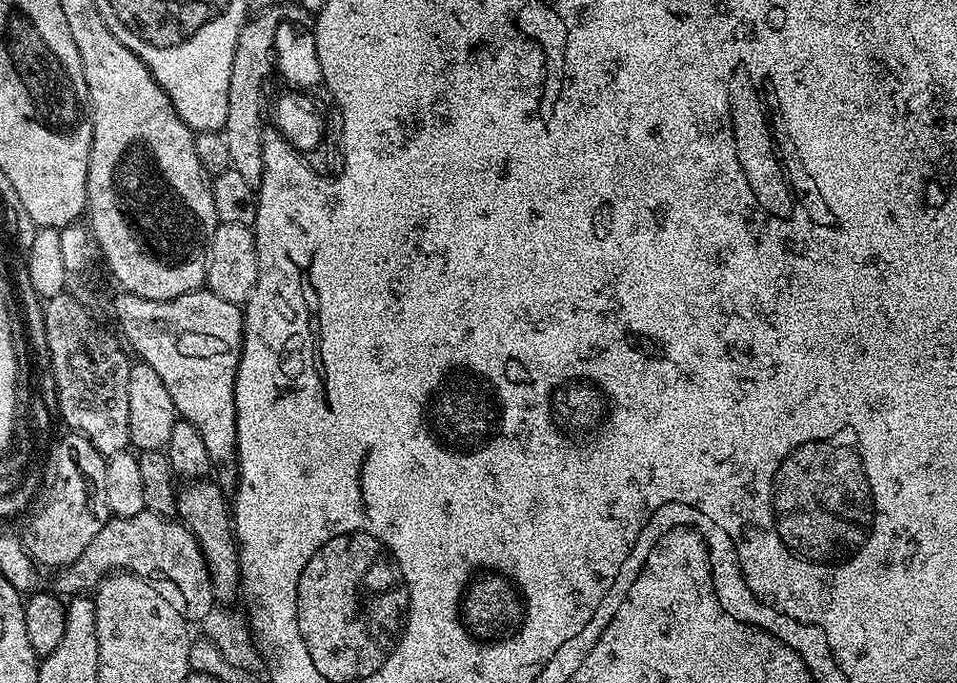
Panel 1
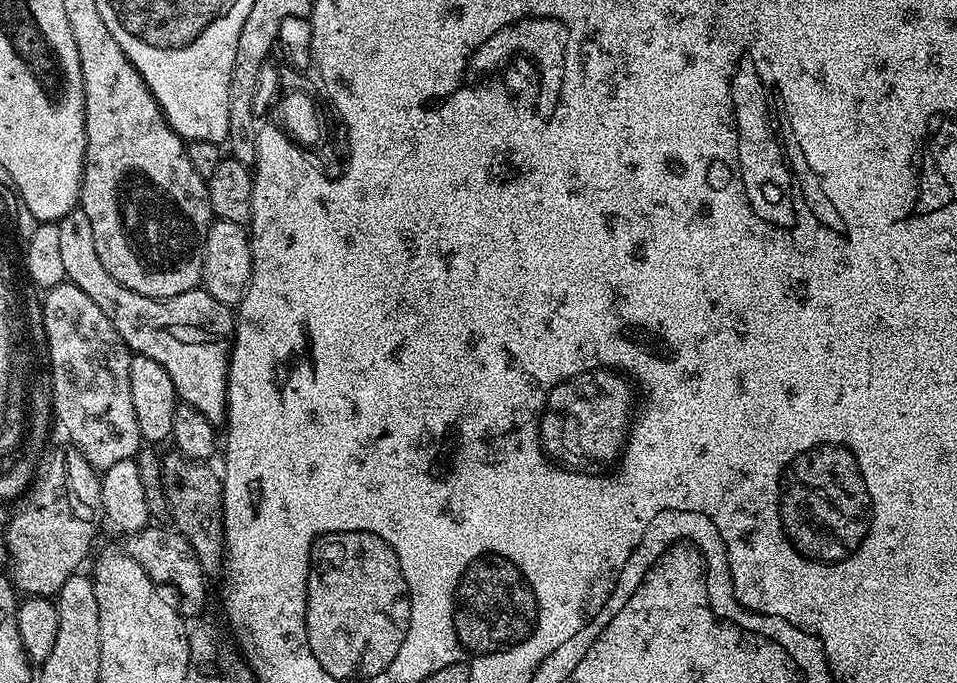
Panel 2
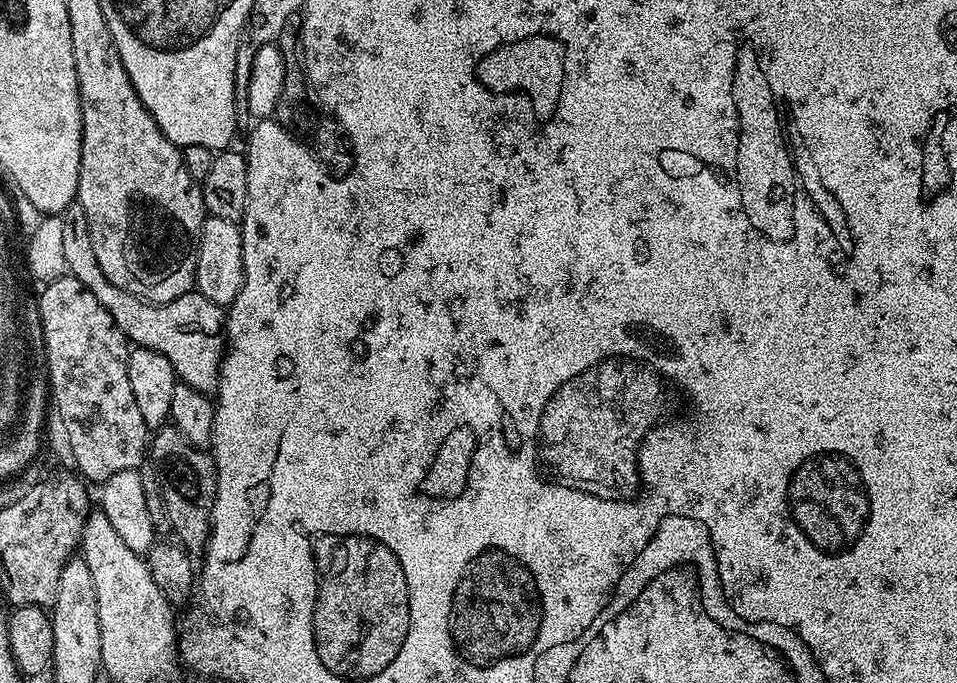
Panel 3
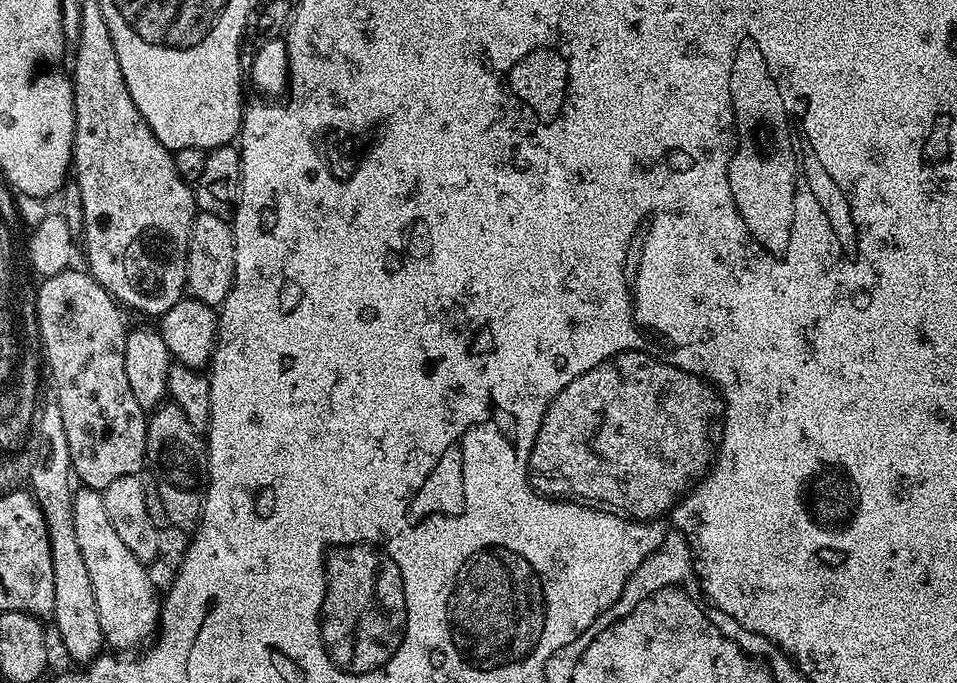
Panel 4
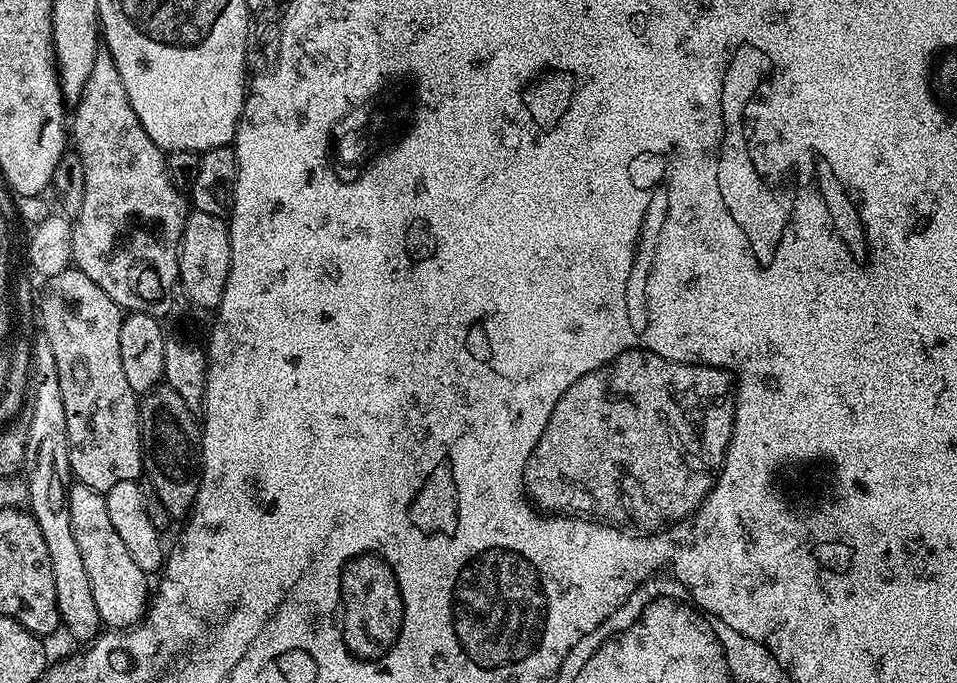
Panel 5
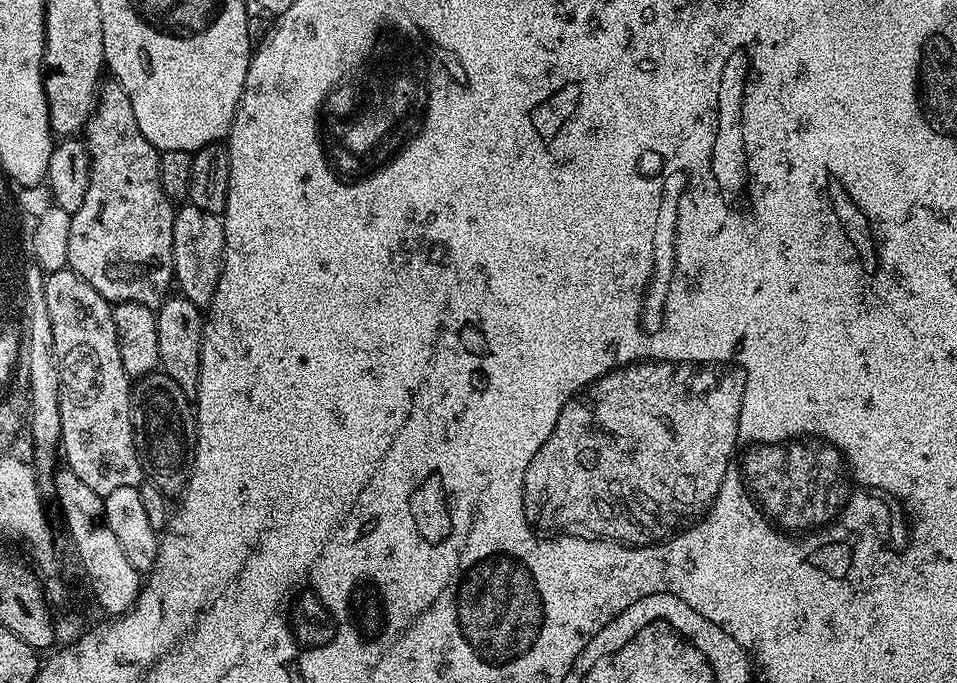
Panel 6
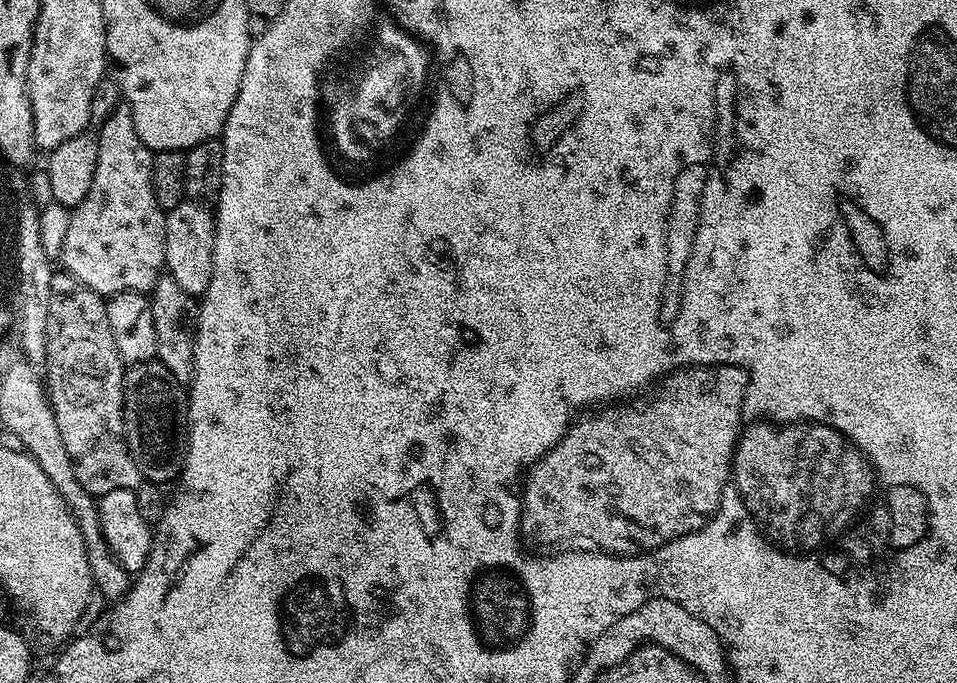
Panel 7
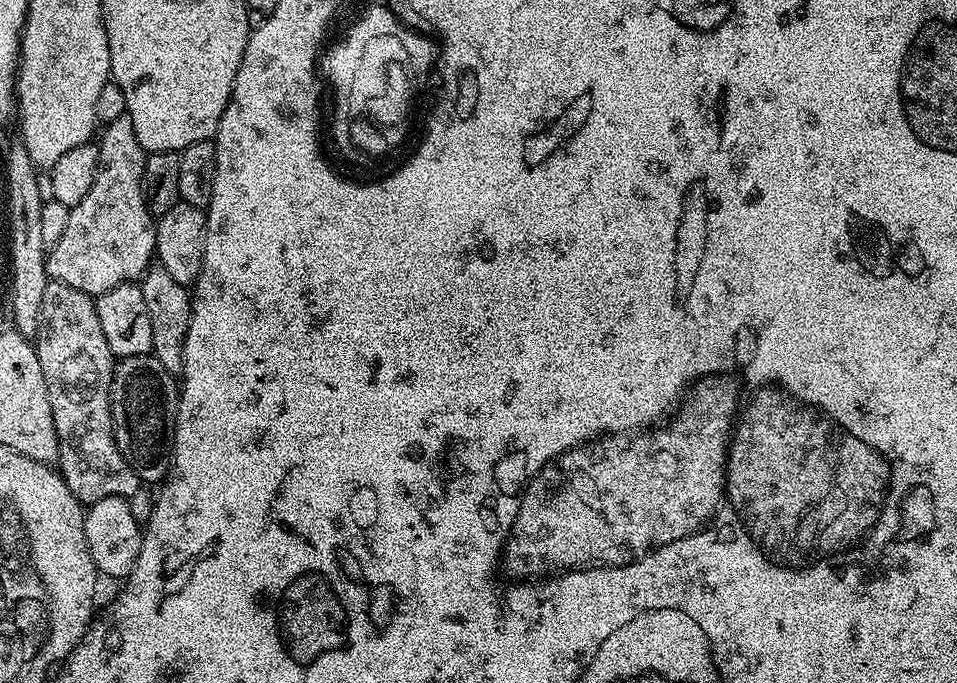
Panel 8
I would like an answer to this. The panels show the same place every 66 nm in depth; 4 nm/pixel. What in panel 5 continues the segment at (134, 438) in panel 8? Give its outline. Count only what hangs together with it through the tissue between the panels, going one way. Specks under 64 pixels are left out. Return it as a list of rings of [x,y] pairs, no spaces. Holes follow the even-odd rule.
[[[161,382],[139,401],[140,449],[144,463],[143,475],[156,491],[169,517],[187,517],[200,489],[200,433],[197,413],[173,388]]]

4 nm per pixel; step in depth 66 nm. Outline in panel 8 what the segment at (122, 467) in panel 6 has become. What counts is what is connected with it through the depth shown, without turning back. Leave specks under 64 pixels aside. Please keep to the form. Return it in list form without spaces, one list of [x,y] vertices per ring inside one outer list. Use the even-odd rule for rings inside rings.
[[[48,283],[46,294],[42,294],[40,331],[34,343],[58,434],[58,471],[66,486],[70,486],[85,506],[111,496],[133,496],[142,487],[142,481],[118,450],[112,433],[112,408],[108,399],[114,357],[110,346],[106,346],[102,322],[98,322],[95,299],[82,290],[74,290],[74,286]]]

